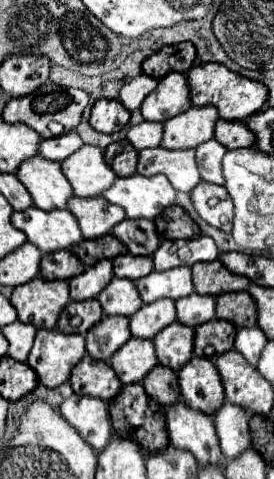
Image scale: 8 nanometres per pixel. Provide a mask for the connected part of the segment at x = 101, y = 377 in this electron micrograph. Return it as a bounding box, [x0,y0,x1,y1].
[70,355,122,401]

